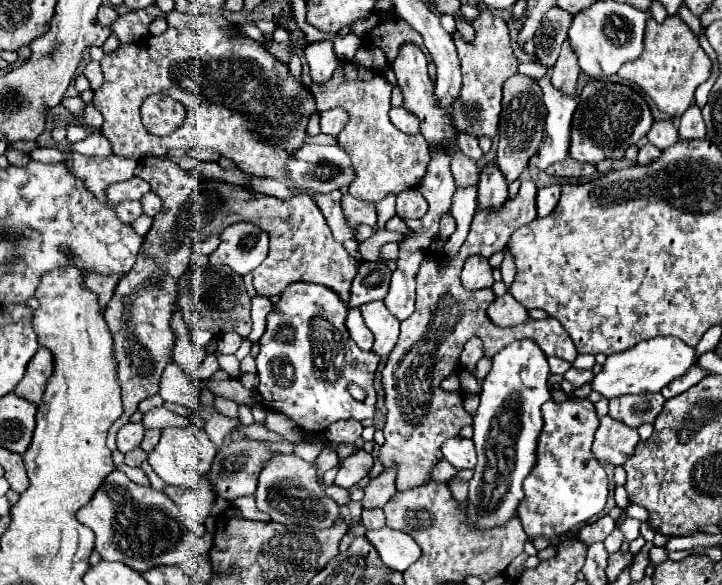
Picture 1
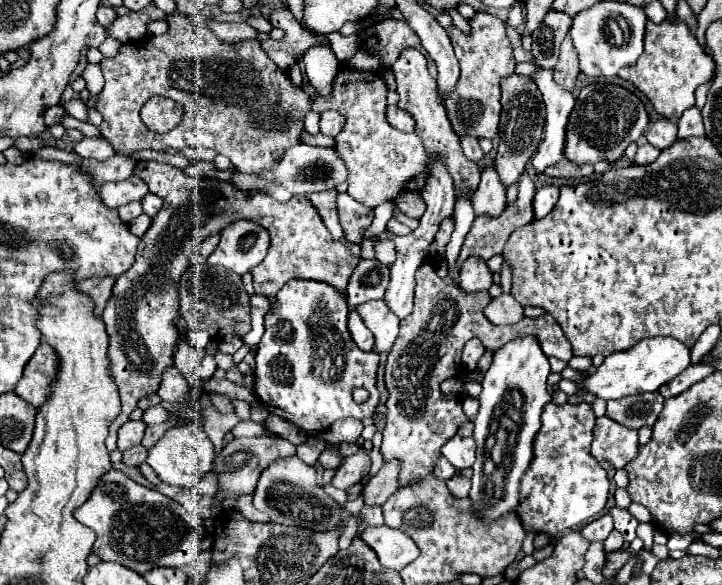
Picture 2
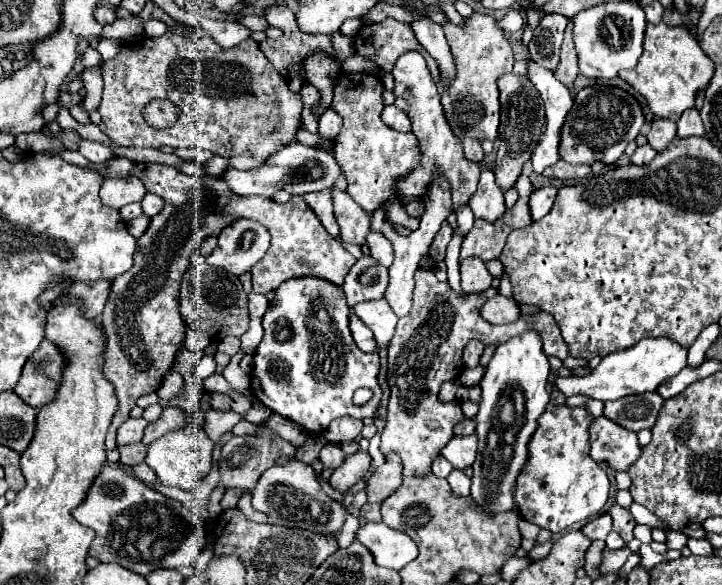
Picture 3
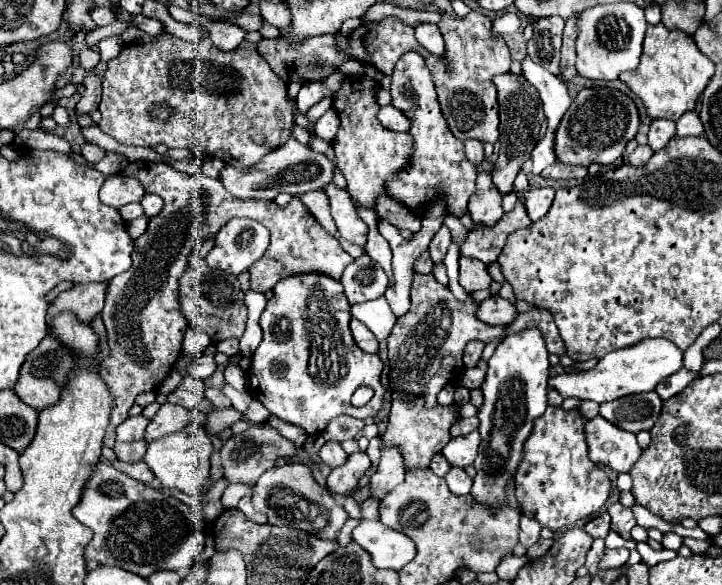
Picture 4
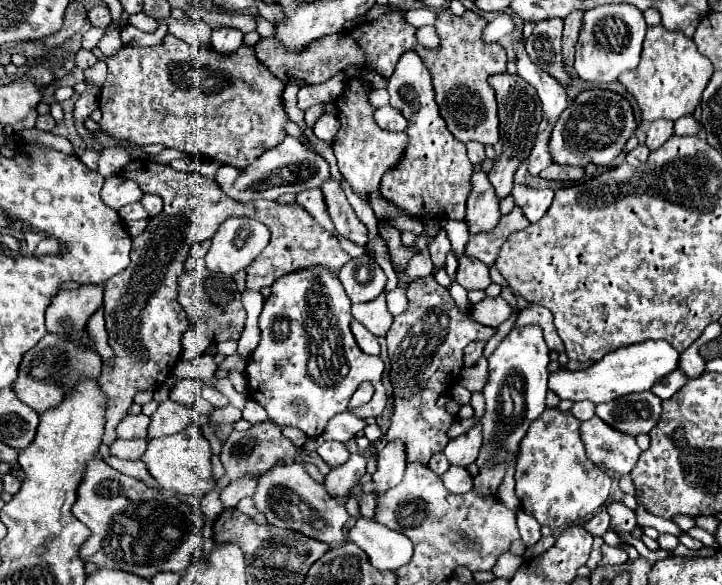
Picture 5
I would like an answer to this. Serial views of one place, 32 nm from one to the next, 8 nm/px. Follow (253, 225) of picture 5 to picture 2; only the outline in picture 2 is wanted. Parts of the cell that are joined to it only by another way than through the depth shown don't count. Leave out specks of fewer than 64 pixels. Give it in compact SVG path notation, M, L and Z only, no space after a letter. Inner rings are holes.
M238 220L222 230L220 244L208 256L208 264L224 266L242 276L264 260L268 246L270 236L260 224Z

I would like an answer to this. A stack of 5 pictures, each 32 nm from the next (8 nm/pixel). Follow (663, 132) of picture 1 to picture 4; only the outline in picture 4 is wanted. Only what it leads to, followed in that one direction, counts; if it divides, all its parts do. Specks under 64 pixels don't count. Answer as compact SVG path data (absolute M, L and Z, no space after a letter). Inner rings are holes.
M652 120L648 130L648 146L652 150L660 150L668 144L668 140L676 134L676 126L672 120Z

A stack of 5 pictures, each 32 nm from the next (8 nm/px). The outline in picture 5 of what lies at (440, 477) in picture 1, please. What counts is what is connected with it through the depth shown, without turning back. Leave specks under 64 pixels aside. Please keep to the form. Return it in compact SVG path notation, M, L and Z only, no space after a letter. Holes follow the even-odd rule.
M436 452L434 456L432 456L432 460L428 462L428 466L438 474L438 476L442 476L448 468L450 468L450 462L446 460L446 456L444 456L444 452Z

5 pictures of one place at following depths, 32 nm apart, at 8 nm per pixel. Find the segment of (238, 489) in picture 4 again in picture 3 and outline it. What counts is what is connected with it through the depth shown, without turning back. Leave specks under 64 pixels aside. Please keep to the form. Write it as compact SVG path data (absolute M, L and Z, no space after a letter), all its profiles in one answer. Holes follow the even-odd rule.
M228 488L226 492L224 492L224 498L222 498L222 508L226 510L226 508L236 508L236 504L238 504L238 500L240 500L240 496L242 494L246 494L242 488Z

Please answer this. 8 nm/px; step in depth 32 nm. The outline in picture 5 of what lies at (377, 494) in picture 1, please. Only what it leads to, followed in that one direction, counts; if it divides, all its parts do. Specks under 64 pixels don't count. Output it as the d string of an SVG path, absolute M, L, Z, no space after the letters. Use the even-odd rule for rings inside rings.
M386 440L378 450L378 470L372 474L374 492L386 492L402 480L406 466L406 448L400 440Z

